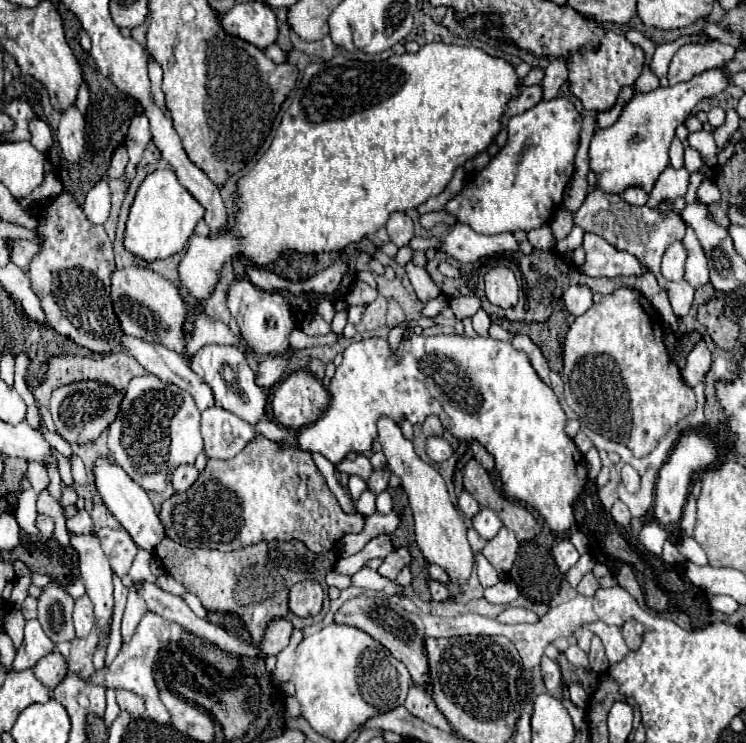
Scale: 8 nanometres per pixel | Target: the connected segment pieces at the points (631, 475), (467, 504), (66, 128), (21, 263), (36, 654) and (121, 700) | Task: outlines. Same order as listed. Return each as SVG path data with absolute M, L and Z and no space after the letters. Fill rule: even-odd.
M626 465L626 467L622 469L620 477L622 477L622 483L626 485L626 489L628 489L630 493L636 493L636 491L640 489L640 475L638 475L638 471L636 471L634 467Z
M462 491L460 499L458 499L458 505L460 505L462 513L464 513L468 519L472 519L472 517L480 511L480 505L474 501L474 497L472 497L468 491Z
M70 107L68 111L64 111L62 119L60 119L60 127L56 131L62 155L68 163L76 163L80 159L80 153L84 149L84 117L80 115L80 111L76 107Z
M14 239L8 243L8 249L10 249L10 259L14 265L18 265L24 273L28 273L28 267L32 263L32 259L40 253L40 245L34 243L34 241L28 241L28 239Z
M36 619L34 621L26 621L24 641L18 647L18 655L16 655L12 667L18 669L18 671L34 667L38 663L38 659L48 655L50 651L54 651L54 647L56 645L46 637L46 633L42 631L42 627L40 627L40 623Z
M116 691L116 699L118 699L118 705L120 709L128 711L130 717L142 717L144 711L146 711L146 705L144 705L144 699L132 691Z

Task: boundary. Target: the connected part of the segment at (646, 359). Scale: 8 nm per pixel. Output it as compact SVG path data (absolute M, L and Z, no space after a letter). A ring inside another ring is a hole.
M620 287L610 295L604 295L600 303L594 303L584 315L576 317L564 339L564 389L566 403L574 409L580 421L622 445L626 445L636 457L648 455L658 439L688 415L696 407L694 391L684 383L678 367L670 361L662 343L662 319L654 305L636 289Z

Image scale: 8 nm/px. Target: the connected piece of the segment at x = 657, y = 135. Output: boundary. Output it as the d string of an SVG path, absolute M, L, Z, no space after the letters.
M708 69L686 83L674 87L658 87L650 93L636 93L622 109L618 121L606 129L596 129L590 141L590 171L596 175L596 187L604 193L622 195L630 187L640 187L646 193L654 189L658 175L670 167L668 149L676 137L676 127L686 121L694 105L704 97L712 97L728 87L728 77L722 69Z

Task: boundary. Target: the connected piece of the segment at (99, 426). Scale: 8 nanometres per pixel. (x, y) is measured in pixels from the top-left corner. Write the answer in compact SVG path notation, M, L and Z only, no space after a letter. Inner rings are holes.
M96 381L70 383L70 385L56 389L50 399L50 413L56 423L56 431L72 445L94 441L116 419L122 397L124 397L122 391L116 391Z

